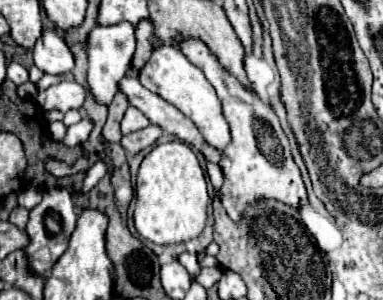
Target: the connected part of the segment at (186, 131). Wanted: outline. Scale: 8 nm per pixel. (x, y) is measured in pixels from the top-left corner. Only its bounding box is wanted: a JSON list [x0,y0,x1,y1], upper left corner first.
[118,71,218,163]

